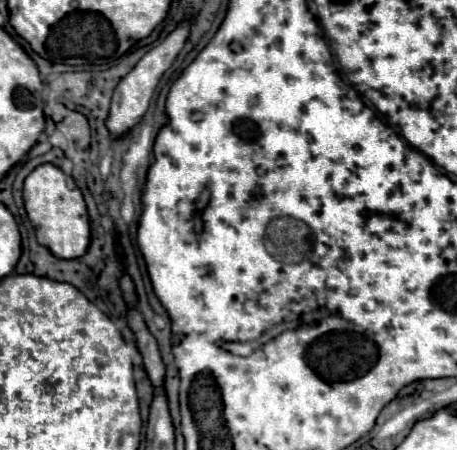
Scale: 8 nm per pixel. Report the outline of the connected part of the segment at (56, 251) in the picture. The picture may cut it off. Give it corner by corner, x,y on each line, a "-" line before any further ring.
45,163
35,167
23,185
23,201
29,221
35,227
37,241
59,259
75,259
87,251
89,245
89,215
81,191
73,177
65,175
59,167

